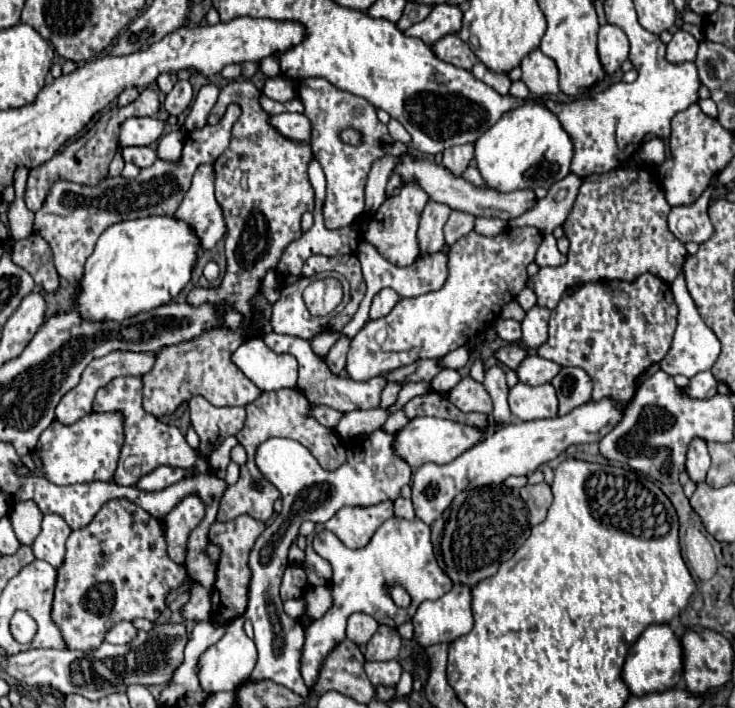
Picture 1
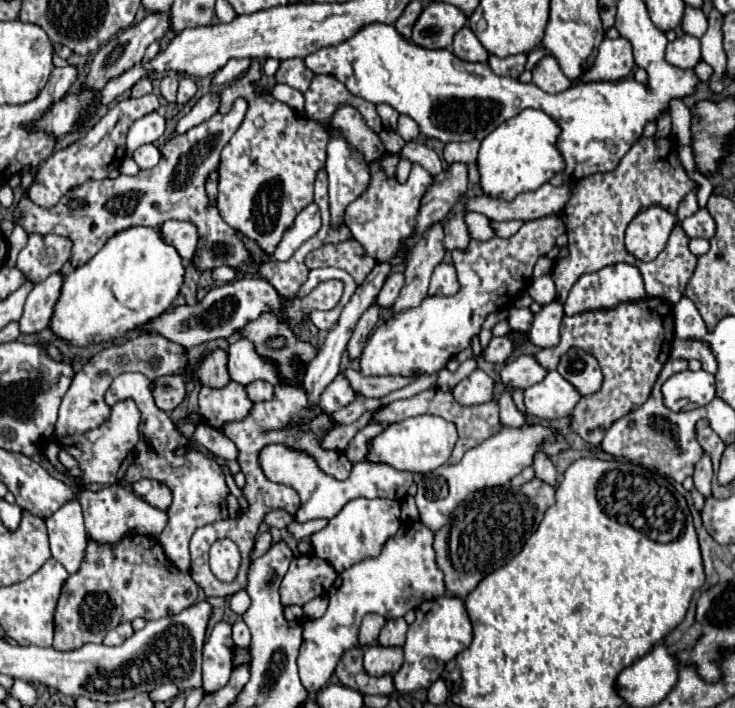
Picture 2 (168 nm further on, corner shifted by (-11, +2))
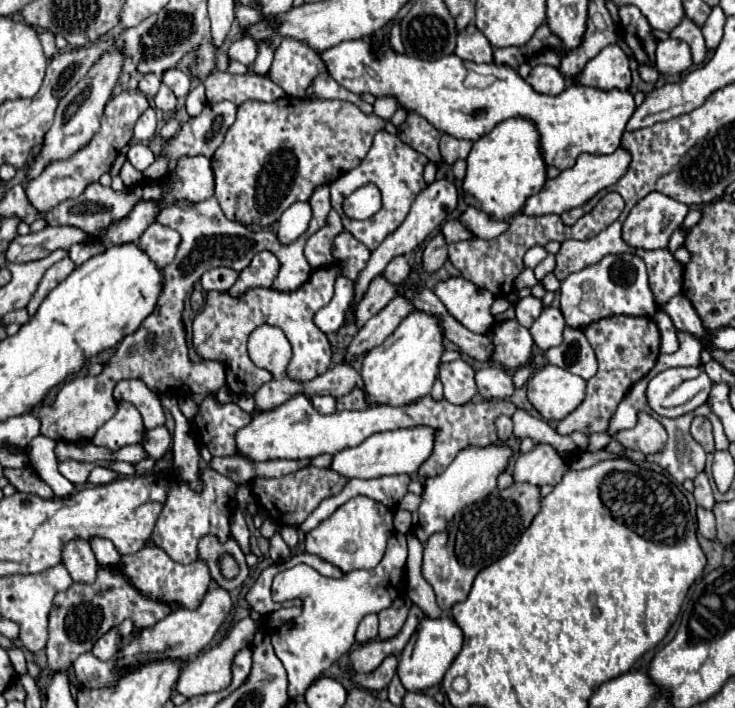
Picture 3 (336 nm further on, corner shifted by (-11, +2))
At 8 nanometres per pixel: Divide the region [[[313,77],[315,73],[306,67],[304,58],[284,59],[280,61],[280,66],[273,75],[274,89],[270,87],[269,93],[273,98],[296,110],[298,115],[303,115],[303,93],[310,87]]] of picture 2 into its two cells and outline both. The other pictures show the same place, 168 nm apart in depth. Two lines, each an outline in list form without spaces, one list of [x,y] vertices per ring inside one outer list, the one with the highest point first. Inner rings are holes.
[[[304,58],[284,59],[273,75],[272,81],[277,84],[286,84],[297,91],[304,93],[310,87],[315,73],[305,65]]]
[[[274,83],[273,86],[274,89],[271,89],[271,87],[269,89],[269,93],[273,95],[273,98],[292,107],[298,115],[303,115],[305,100],[301,91],[297,91],[297,89],[293,89],[293,87],[286,84]]]

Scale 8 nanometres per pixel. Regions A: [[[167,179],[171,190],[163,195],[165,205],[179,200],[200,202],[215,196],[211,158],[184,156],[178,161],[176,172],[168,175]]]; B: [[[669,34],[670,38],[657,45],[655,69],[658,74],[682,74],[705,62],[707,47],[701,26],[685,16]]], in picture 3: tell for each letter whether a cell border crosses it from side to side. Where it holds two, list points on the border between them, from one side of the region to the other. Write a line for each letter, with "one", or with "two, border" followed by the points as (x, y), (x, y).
A: one
B: two, border (670, 38), (679, 38), (689, 46), (694, 66)

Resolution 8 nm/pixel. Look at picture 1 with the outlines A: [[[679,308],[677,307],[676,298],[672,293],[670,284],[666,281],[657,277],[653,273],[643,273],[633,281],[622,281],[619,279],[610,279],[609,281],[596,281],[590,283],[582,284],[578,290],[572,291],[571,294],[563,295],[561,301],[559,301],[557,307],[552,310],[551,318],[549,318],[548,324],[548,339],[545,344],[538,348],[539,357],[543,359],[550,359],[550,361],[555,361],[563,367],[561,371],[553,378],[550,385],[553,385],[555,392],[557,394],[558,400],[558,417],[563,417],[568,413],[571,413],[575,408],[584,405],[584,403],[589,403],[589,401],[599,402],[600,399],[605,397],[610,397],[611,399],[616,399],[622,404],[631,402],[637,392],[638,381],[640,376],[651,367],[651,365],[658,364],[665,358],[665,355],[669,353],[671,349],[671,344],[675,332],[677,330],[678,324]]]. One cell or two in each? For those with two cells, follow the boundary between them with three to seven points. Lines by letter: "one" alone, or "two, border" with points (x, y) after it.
A: two, border (563, 367), (578, 366), (591, 379), (590, 397), (592, 399)

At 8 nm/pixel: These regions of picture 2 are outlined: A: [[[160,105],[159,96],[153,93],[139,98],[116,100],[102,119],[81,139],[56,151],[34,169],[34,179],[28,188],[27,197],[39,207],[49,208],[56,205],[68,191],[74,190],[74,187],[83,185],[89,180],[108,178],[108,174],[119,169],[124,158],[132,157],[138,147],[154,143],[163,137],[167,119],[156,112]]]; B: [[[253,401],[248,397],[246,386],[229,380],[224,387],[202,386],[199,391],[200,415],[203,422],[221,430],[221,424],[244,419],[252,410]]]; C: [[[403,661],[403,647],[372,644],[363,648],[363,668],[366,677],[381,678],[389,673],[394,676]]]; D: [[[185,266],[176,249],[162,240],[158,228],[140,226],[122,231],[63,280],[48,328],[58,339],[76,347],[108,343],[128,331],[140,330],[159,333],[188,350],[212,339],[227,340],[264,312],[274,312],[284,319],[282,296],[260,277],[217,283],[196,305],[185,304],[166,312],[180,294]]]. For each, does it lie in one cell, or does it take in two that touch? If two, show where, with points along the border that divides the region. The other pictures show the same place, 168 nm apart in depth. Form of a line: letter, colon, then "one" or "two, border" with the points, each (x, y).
A: two, border (155, 111), (140, 116), (128, 128), (125, 138), (126, 156)
B: one
C: one
D: two, border (165, 312), (146, 322), (140, 329)

